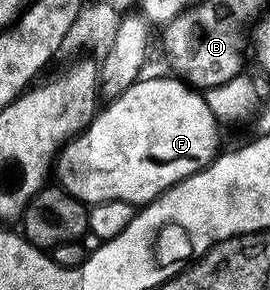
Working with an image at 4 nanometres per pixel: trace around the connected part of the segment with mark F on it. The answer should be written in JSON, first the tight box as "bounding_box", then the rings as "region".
{"bounding_box":[54,77,222,205],"region":[[[141,77],[136,82],[130,85],[130,89],[126,89],[116,99],[111,100],[107,104],[108,107],[99,112],[96,118],[80,132],[74,139],[69,139],[64,144],[55,164],[54,175],[58,178],[59,186],[68,191],[76,199],[79,199],[81,203],[85,205],[91,205],[94,203],[101,203],[102,201],[126,201],[133,205],[147,205],[152,200],[157,199],[164,191],[169,191],[175,183],[181,183],[183,179],[189,179],[194,173],[204,170],[213,159],[216,158],[220,147],[220,130],[222,130],[221,124],[217,122],[214,113],[211,112],[210,107],[207,105],[205,96],[201,94],[199,90],[193,89],[187,82],[176,79],[147,79],[147,77]]]}

